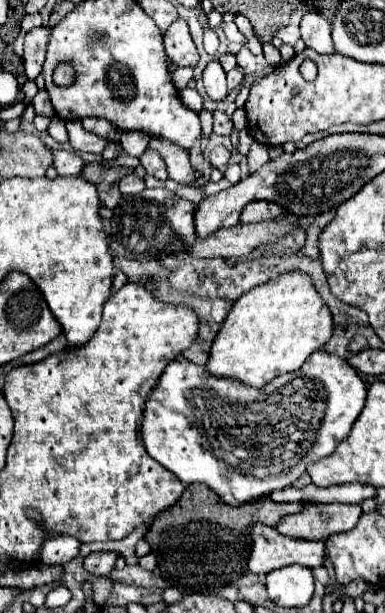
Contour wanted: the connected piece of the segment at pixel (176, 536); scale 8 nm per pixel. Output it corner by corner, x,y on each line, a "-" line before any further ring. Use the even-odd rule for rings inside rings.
191,484
175,506
155,516
145,540
157,556
157,568
167,584
189,588
191,592
207,592
211,588
227,586
247,572
251,548
249,526
255,522
277,526
283,516
299,512
301,506
301,502
277,504
269,496
263,496
233,508
203,484

